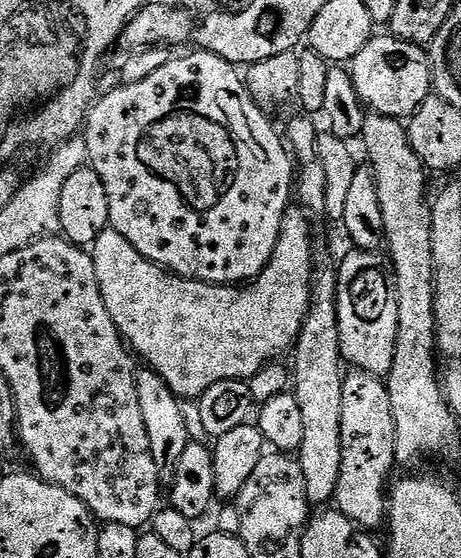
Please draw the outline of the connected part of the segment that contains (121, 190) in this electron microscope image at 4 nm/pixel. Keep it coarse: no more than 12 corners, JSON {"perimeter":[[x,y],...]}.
{"perimeter":[[208,51],[94,100],[110,230],[246,285],[297,167]]}

